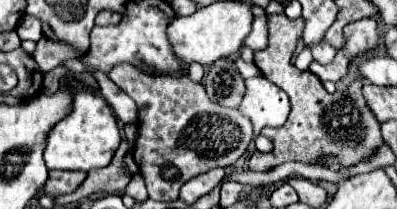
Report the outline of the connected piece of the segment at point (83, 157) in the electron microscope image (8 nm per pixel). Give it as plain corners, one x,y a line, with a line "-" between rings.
82,88
74,96
72,112
60,120
48,134
44,150
44,162
48,170
92,170
104,168
112,162
116,148
120,146
120,128
110,104
90,88

